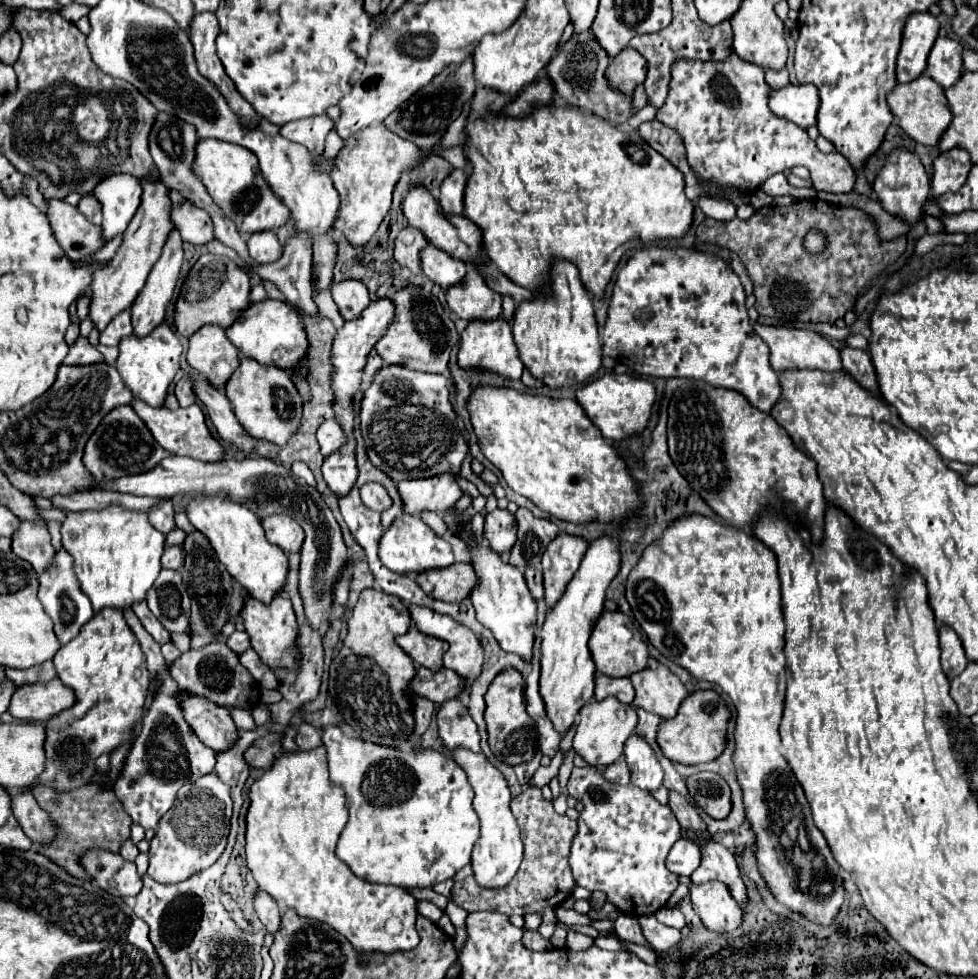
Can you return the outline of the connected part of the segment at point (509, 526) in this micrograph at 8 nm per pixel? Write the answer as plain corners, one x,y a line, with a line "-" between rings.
501,509
487,513
485,539
489,541
489,545
493,545
493,549
497,549
497,553
511,551
511,547
515,545
515,539
517,539
515,535
517,535
515,515
511,515
509,511
501,511

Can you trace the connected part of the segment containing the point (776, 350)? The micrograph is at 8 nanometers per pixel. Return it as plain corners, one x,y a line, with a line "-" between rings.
755,325
757,335
769,345
771,351
771,367
777,373
789,371
789,369
819,369
819,371
843,371
841,353
837,347
833,347
823,335
811,331
811,329
789,329
789,327
765,327

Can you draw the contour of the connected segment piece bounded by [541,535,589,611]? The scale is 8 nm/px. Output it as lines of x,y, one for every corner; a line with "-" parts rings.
559,535
543,553
543,587
545,587
545,605
551,611
559,597
563,597
567,583
573,579
579,563
587,551
587,543
581,537
573,535

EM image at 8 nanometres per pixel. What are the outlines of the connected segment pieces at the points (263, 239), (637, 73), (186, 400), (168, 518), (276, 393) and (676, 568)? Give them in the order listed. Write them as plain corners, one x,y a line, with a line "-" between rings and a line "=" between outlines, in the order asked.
259,231
253,233
247,241
249,257
257,263
273,263
281,257
281,245
273,231
=
623,49
607,67
605,79
613,91
631,95
635,87
645,81
645,69
645,59
637,51
=
187,379
177,381
177,385
175,385
175,395
177,395
181,407
189,407
189,405
193,405
193,403
197,401
195,395
193,395
193,391
191,391
191,385
187,383
=
165,499
165,505
157,505
157,509
153,509
153,513
149,513
149,523
163,535
169,535
175,529
171,499
=
241,357
237,371
225,383
225,395
233,405
237,421
251,437
283,445
297,431
303,399
297,393
289,371
277,365
257,365
257,361
249,357
=
703,515
681,517
681,521
673,521
673,525
669,525
669,529
665,529
665,533
663,533
663,537
661,537
661,541
657,545
659,547
651,545
651,549
647,549
641,555
641,561
629,573
629,579
627,579
627,601
629,601
631,609
633,609
633,615
639,621
639,625
643,627
643,631
647,633
651,645
657,651
661,651
673,663
685,667
693,677
719,685
729,695
729,699
735,703
737,723
735,723
735,731
733,731
733,737
735,737
733,765
737,769
737,783
739,783
739,787
743,791
745,817
747,817
747,821
751,825
751,831
755,833
755,857
757,857
759,873
765,879
767,889
773,893
773,897
783,907
803,915
805,919
811,919
813,923
817,923
821,927
829,927
829,925
835,923
835,917
837,917
841,905
845,903
845,887
843,887
841,867
837,865
835,857
831,855
831,849
829,849
825,837
821,835
821,831
813,823
811,809
809,809
809,803
805,799
803,787
795,779
787,759
779,753
779,721
781,721
781,715
783,715
783,701
785,701
785,655
783,655
785,625
783,625
783,613
781,613
781,587
779,587
779,577
777,577
777,557
767,545
763,545
757,537
749,535
747,531
735,529
731,525
721,525
721,523
717,523
717,521
709,519
709,517
703,517

